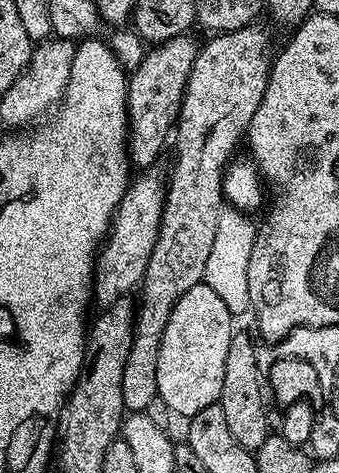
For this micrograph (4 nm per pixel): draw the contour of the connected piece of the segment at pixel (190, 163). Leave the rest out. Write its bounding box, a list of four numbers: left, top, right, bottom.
[122,22,274,413]

